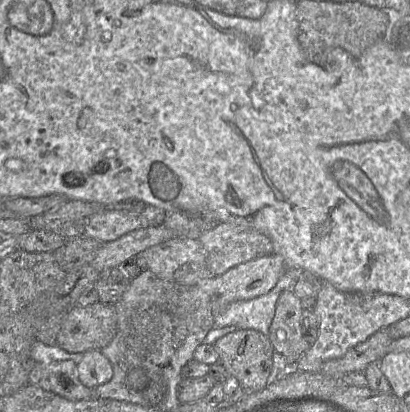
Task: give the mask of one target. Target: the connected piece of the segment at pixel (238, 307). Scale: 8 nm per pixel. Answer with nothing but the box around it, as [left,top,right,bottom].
[214,269,300,336]

